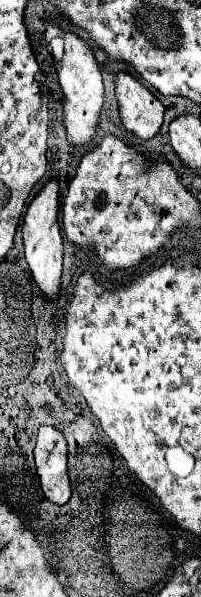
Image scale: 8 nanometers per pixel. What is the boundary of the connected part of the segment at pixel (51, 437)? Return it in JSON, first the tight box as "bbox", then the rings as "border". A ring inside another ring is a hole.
{"bbox":[35,425,71,505],"border":[[[47,425],[39,429],[35,467],[45,497],[55,505],[65,505],[71,497],[71,483],[67,475],[67,443],[57,429]]]}

